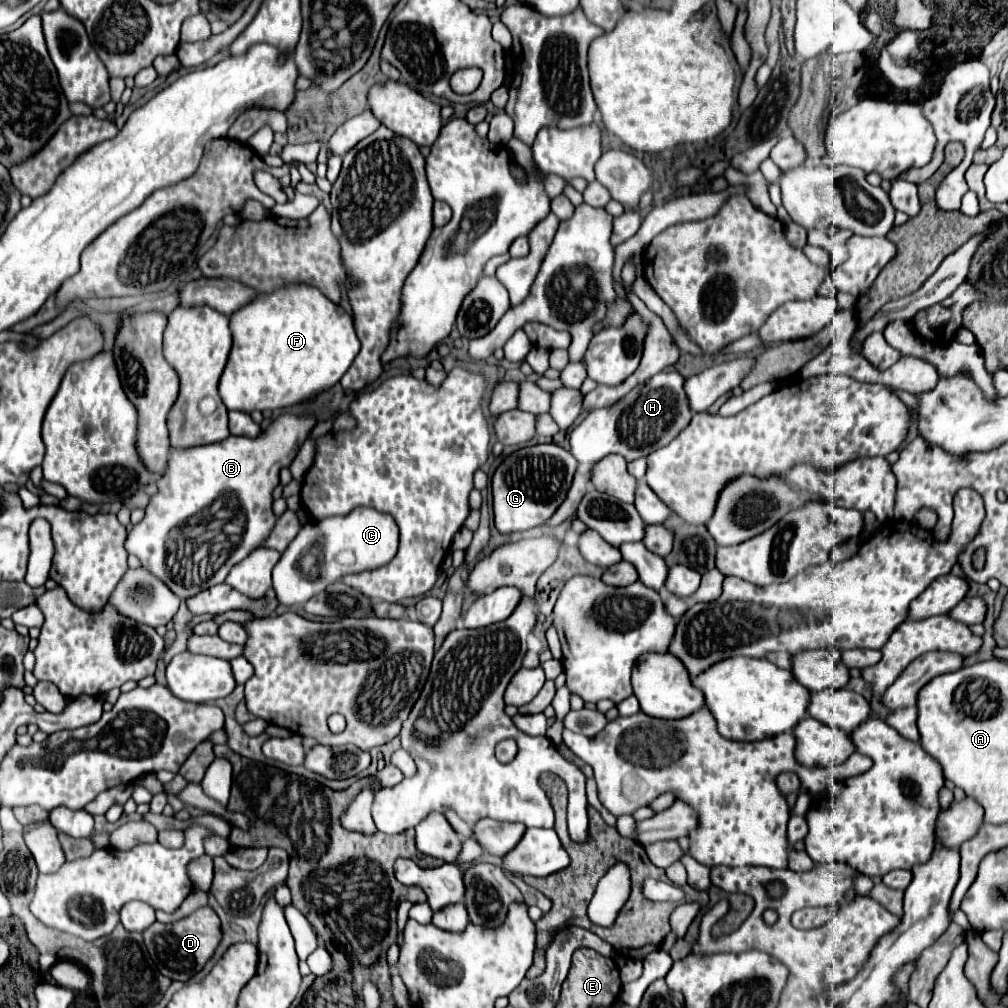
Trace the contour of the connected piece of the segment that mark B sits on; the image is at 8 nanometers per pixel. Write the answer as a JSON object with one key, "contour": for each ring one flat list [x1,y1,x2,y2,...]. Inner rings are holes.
{"contour":[[285,413,277,417,257,439,229,435,217,445,205,445,185,451,171,447,167,471,157,481,159,493,151,497,151,503,145,507,145,517,137,525,133,525,127,535,127,553,139,557,141,565,145,565,149,573,161,579,183,601,213,585,223,583,231,567,243,561,269,535,269,529,273,529,277,517,271,509,271,493,279,485,279,469,291,465,313,425,315,417,295,417],[201,547,207,547,207,551,205,557,197,561,195,553]]}

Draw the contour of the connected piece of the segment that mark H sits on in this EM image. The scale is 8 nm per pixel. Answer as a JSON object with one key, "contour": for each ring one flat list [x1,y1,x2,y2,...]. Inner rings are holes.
{"contour":[[661,371,649,381,637,385,631,393,607,409,591,411,569,437,569,453,581,465,595,465,611,453,623,455,627,461,647,457,667,445,691,421,691,409,683,391,683,377,677,371]]}

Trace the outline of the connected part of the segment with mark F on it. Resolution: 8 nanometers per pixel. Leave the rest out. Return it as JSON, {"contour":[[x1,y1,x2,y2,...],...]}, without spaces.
{"contour":[[293,285,293,289,279,289,271,295,261,293,257,301,251,301,245,305,245,309,233,313,231,329,233,349,229,355,229,365,221,375,219,387,219,395,229,411,233,409,251,413,307,405,315,401,323,391,339,383,359,353,359,339,355,335,353,317,313,287]]}

